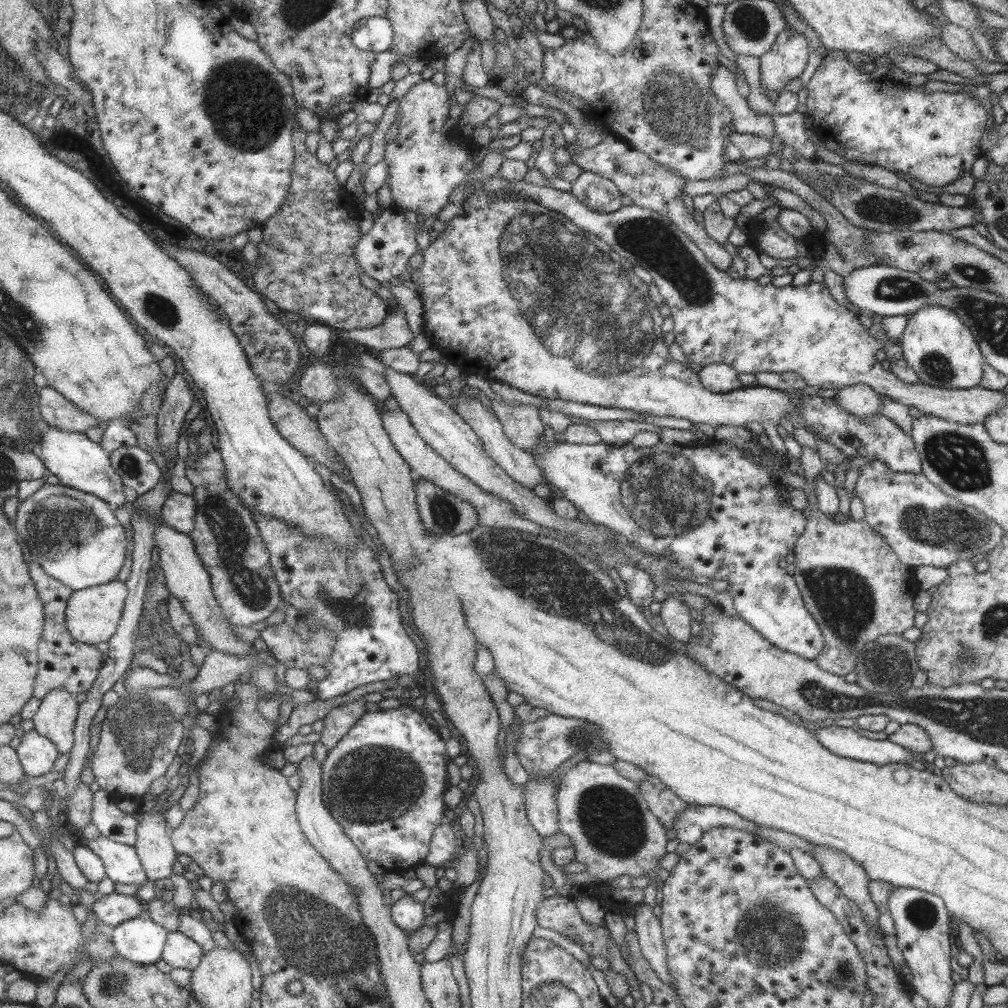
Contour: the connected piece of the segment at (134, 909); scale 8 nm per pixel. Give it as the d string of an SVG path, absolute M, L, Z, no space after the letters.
M114 892L107 896L98 896L93 904L93 914L114 929L126 920L148 915L147 903L142 902L139 897Z

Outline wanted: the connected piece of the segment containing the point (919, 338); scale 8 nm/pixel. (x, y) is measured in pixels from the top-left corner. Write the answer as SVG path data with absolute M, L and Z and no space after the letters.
M920 306L907 319L897 343L907 366L915 371L920 382L925 385L945 389L968 389L980 382L983 368L977 342L965 328L964 321L947 307Z

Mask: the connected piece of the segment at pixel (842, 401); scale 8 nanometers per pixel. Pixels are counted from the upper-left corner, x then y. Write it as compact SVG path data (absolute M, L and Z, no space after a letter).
M854 384L840 388L832 398L847 411L847 414L853 414L857 418L871 418L881 410L878 395L866 384Z

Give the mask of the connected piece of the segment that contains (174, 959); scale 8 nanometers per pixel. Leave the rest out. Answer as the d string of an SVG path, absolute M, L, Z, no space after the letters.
M181 931L171 932L164 948L163 960L172 968L194 971L204 959L204 948Z

